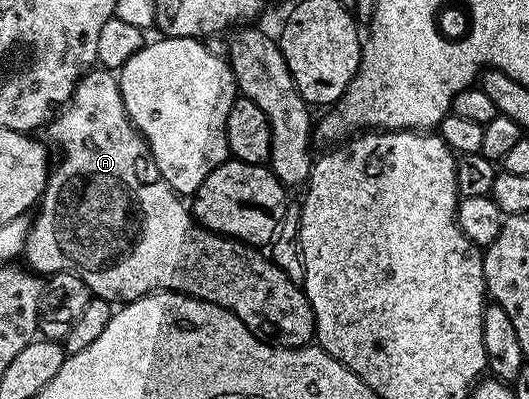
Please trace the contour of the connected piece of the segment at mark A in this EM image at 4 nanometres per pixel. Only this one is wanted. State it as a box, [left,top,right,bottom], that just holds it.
[22,68,316,346]

